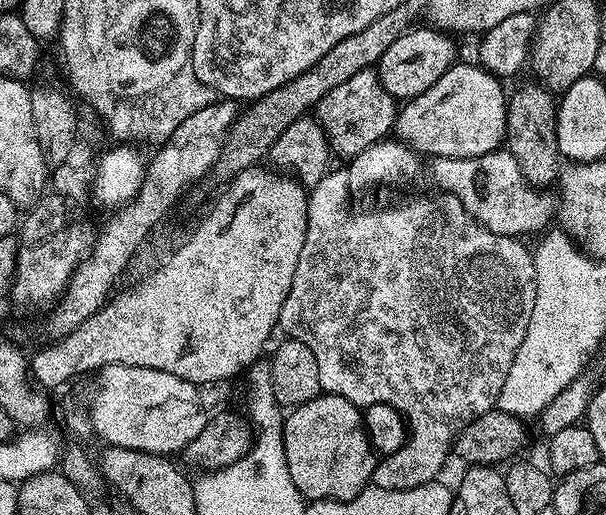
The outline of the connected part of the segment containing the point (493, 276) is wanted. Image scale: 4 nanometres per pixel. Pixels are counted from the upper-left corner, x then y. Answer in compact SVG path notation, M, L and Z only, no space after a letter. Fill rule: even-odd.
M387 137L382 140L381 143L373 143L368 149L364 149L364 153L355 155L353 159L349 160L339 171L331 170L327 173L321 181L319 181L314 187L309 188L308 202L306 204L306 232L304 233L304 249L300 249L300 261L296 261L296 277L292 277L292 289L288 289L288 297L284 301L282 306L282 312L278 318L281 330L286 330L285 334L291 339L303 339L308 345L308 349L312 349L312 353L316 353L316 365L322 363L322 377L320 378L320 385L326 383L326 379L378 379L378 391L382 391L382 399L390 399L390 405L394 403L454 403L454 407L406 407L405 413L402 414L402 418L406 420L406 444L400 448L396 453L379 458L374 463L374 473L372 476L373 486L380 489L392 489L393 491L403 491L404 489L416 489L420 485L425 483L433 483L439 478L438 475L442 471L442 466L446 463L446 458L451 458L452 444L454 438L468 426L472 421L476 421L476 417L480 417L484 413L495 410L498 406L498 398L500 397L500 389L504 389L504 377L508 377L508 369L512 369L512 361L514 360L514 354L516 349L520 349L520 341L524 341L524 333L528 333L528 317L532 317L532 305L536 301L536 269L534 268L534 257L531 248L525 247L521 238L513 235L497 235L492 233L488 229L484 229L472 219L464 209L464 205L455 195L447 195L445 193L437 193L438 195L418 195L415 199L406 199L403 203L398 203L395 207L378 207L375 211L353 211L349 207L350 194L353 191L362 191L365 187L378 187L381 183L398 183L405 175L414 175L418 171L418 162L420 162L420 156L417 151L412 147L406 146L401 141L395 141L393 138ZM442 335L470 335L470 339L474 339L474 343L478 343L478 347L470 347L470 351L462 351L462 343L454 343L454 339L442 339Z

